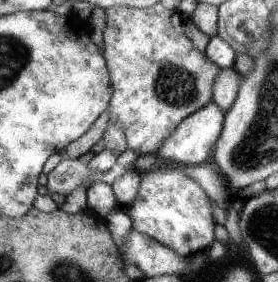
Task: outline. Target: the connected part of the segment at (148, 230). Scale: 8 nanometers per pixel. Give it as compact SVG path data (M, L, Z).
M175 167L141 173L139 192L130 206L123 210L131 217L133 229L186 257L209 248L215 240L213 229L216 222L207 193L197 181L182 172L183 167Z

